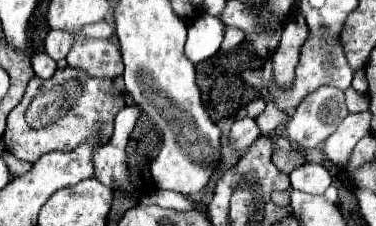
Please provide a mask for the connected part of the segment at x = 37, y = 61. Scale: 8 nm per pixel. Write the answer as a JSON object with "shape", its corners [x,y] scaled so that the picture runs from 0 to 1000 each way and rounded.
{"shape":[[[93,235],[88,243],[88,305],[98,341],[109,350],[136,350],[136,332],[152,314],[152,279],[125,243],[125,235]]]}

